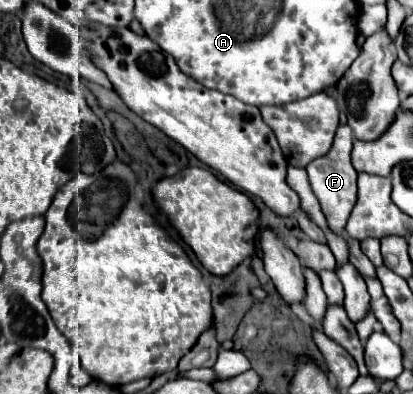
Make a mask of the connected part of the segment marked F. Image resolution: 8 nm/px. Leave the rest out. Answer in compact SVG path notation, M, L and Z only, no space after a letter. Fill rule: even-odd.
M342 125L338 131L336 131L336 137L334 137L334 143L330 147L330 151L326 155L322 155L320 159L312 161L306 171L308 171L308 179L310 179L310 185L312 185L312 191L314 195L320 199L320 205L322 205L322 211L328 219L328 225L330 229L336 233L336 235L344 235L344 225L346 225L346 219L356 203L356 169L352 167L350 163L350 153L352 153L352 131L348 125Z

